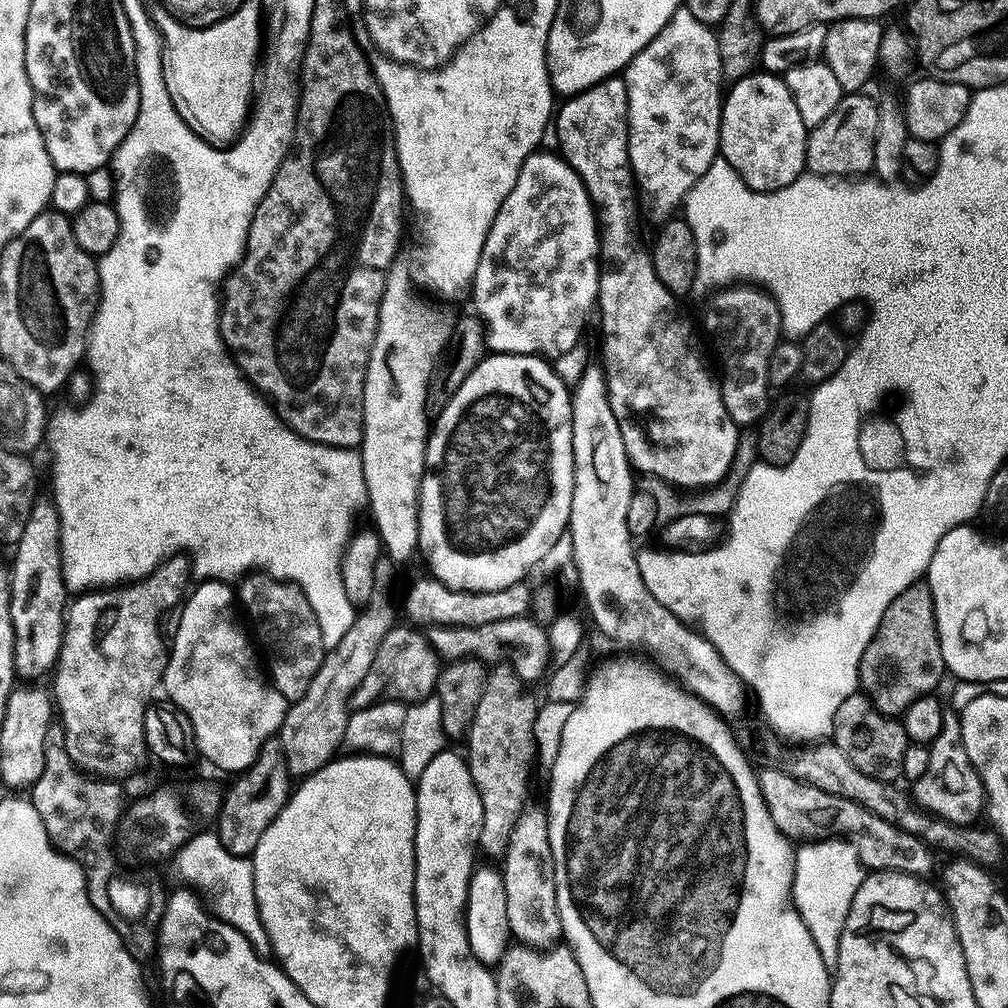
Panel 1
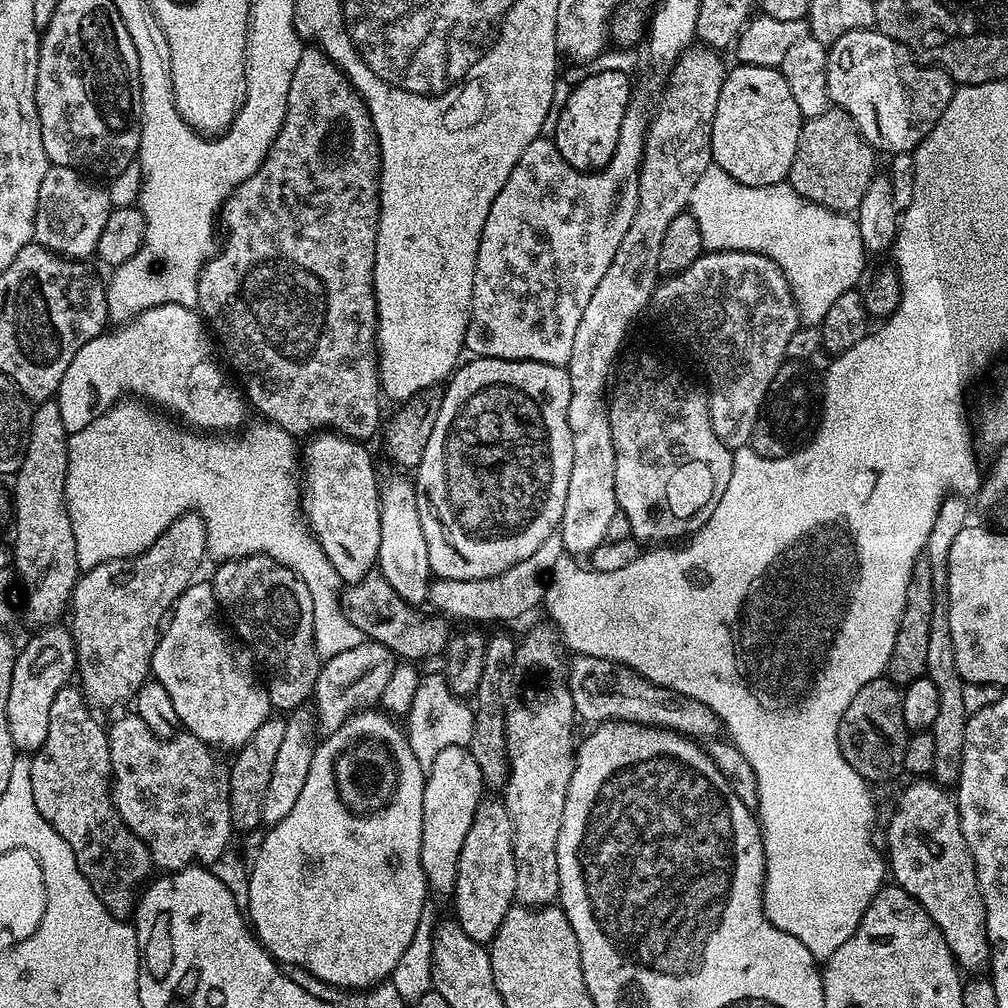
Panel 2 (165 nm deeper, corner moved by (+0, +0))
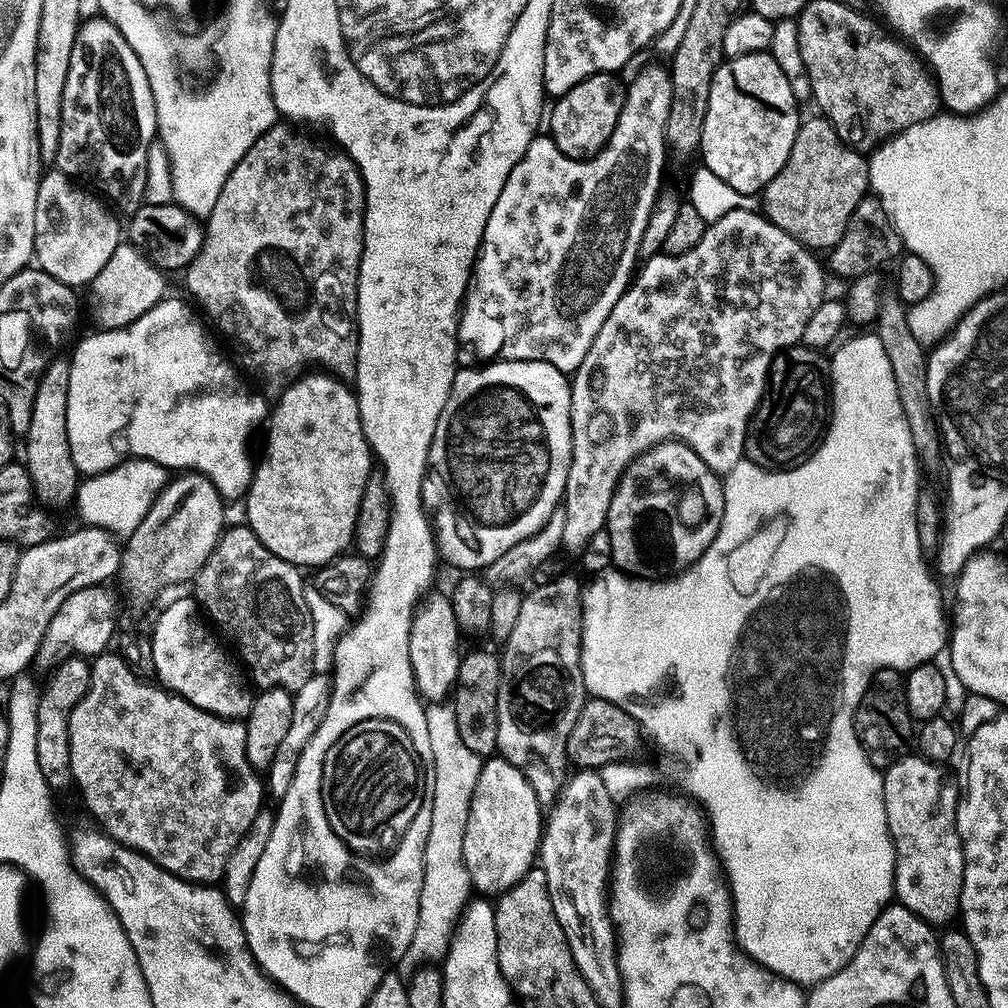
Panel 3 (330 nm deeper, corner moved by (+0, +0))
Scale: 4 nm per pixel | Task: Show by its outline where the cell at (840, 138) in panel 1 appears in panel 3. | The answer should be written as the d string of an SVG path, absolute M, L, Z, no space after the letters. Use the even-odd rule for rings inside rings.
M823 115L801 119L786 166L764 187L764 216L809 250L831 250L842 238L850 214L869 195L868 161L834 130Z

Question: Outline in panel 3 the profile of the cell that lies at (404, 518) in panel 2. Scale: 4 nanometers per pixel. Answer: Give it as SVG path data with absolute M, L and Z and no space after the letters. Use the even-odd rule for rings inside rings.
M429 591L413 611L408 635L410 666L416 679L416 690L428 702L443 701L453 691L462 655L461 649L456 649L462 639L462 633L454 618L452 601L445 593L443 596L436 591Z

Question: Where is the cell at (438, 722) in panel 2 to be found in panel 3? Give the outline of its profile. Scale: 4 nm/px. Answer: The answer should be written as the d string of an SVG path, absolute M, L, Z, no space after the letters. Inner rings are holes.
M429 703L424 709L422 731L428 735L428 752L432 755L430 792L435 799L430 806L430 834L426 838L422 894L418 898L418 926L414 926L414 938L410 938L410 946L398 962L399 971L404 974L443 961L450 950L456 925L474 892L462 858L462 842L466 838L466 818L470 818L470 800L478 782L482 757L462 743L451 703Z

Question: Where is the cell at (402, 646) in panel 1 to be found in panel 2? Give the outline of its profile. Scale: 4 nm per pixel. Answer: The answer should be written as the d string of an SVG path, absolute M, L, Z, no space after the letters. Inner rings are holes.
M365 640L345 653L327 657L315 680L312 706L317 721L317 731L328 735L344 725L356 712L375 707L385 692L393 674L396 657L381 643Z

